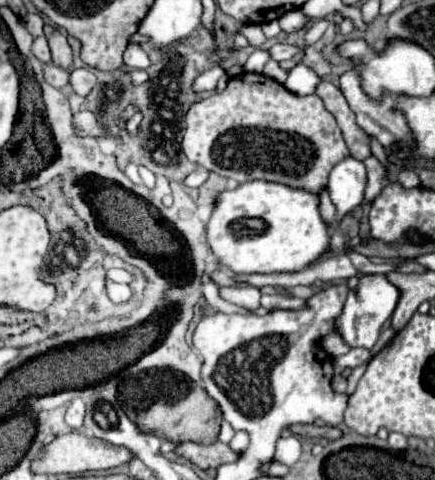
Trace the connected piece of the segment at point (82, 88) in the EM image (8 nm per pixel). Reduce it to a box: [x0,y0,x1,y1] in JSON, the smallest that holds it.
[70,67,96,97]

